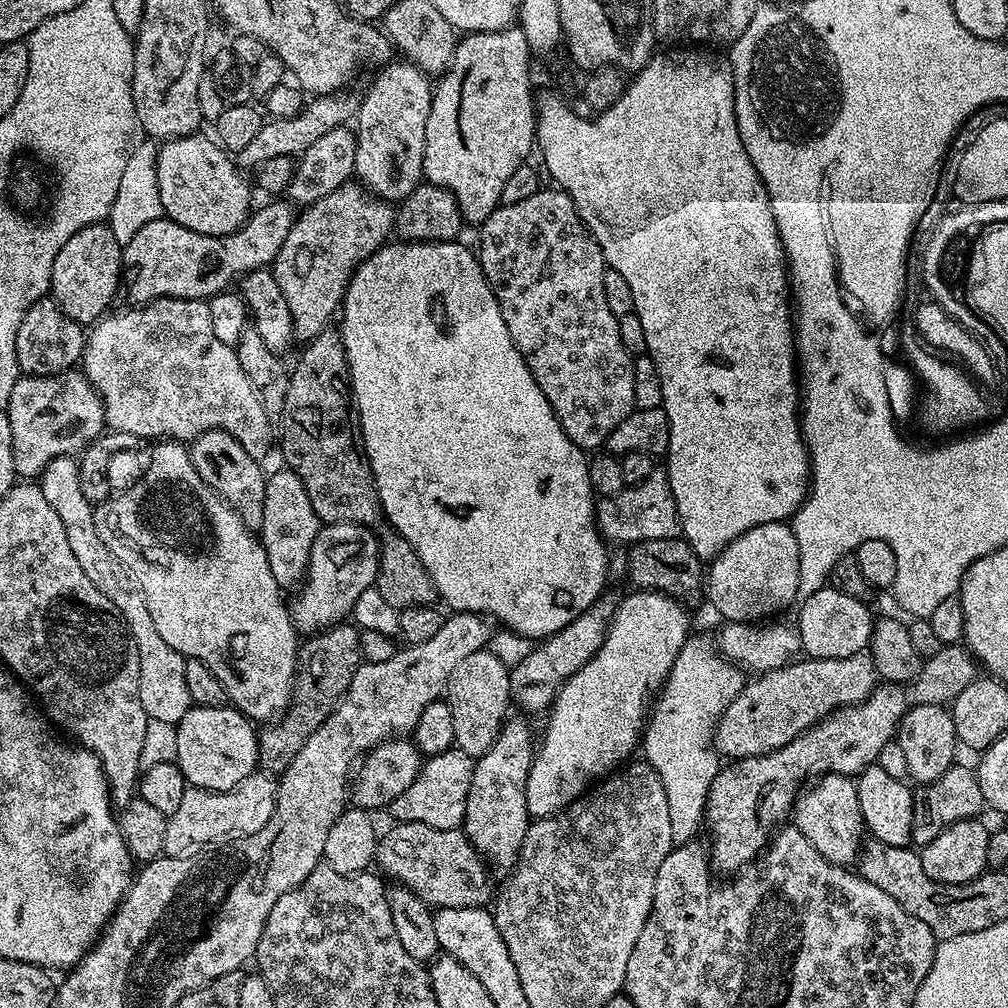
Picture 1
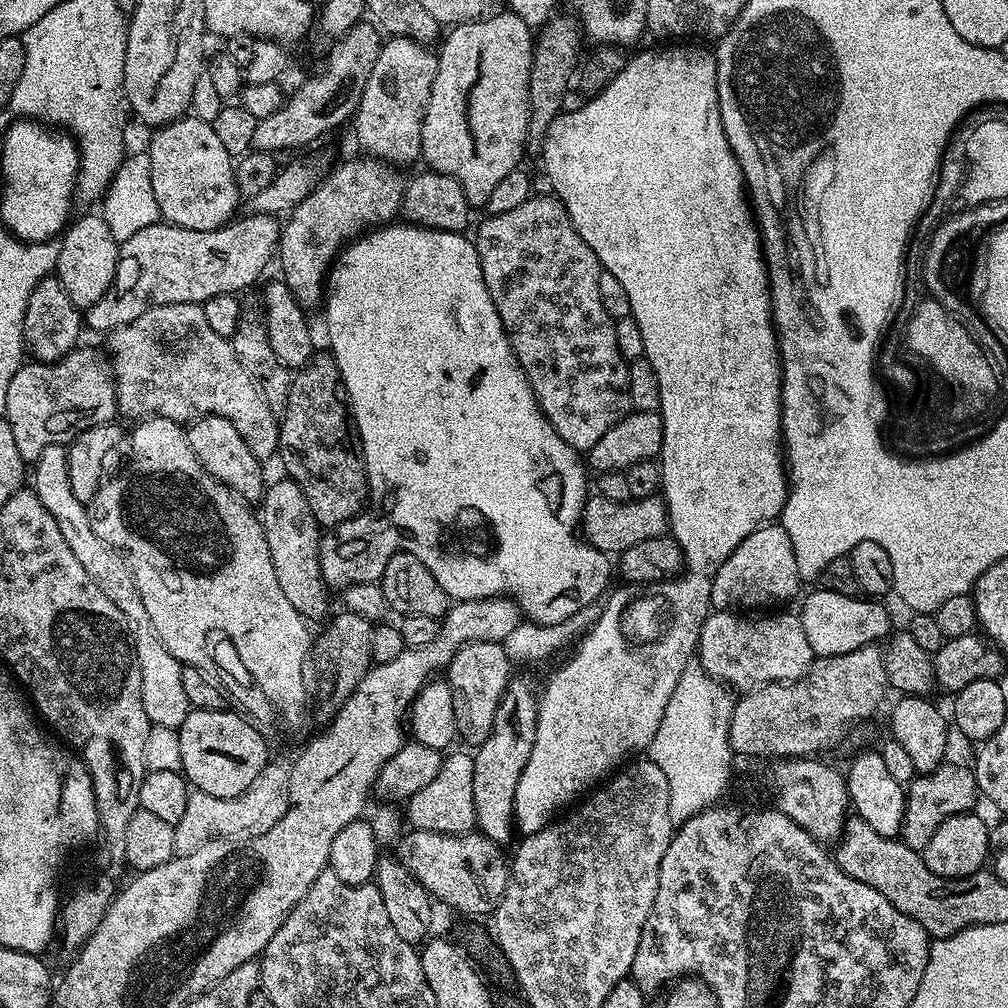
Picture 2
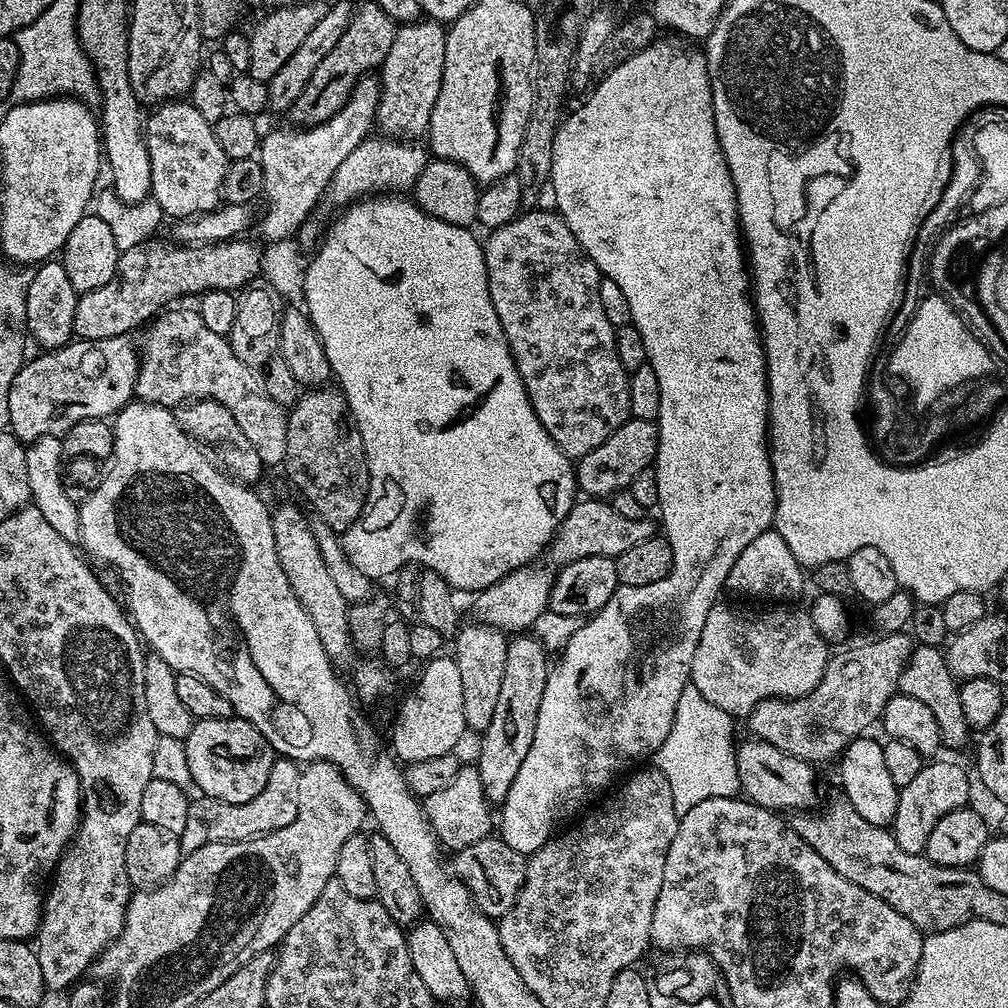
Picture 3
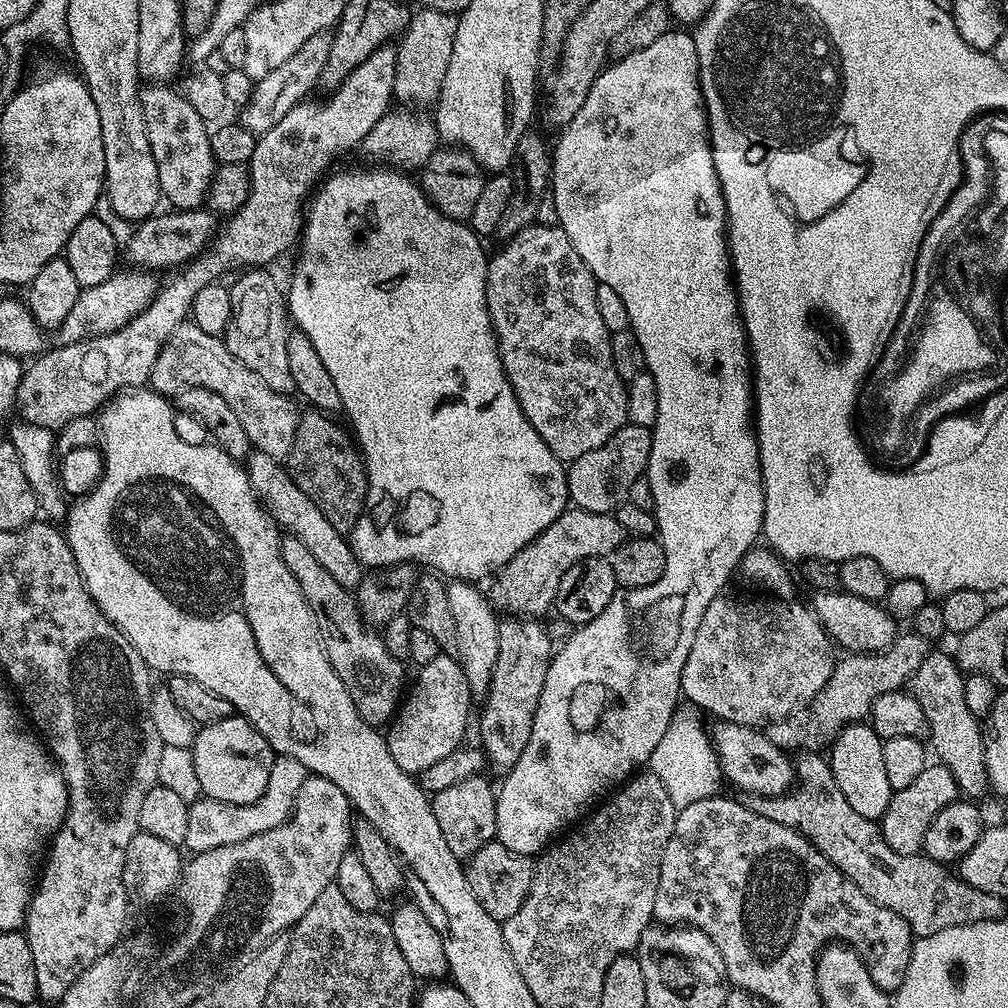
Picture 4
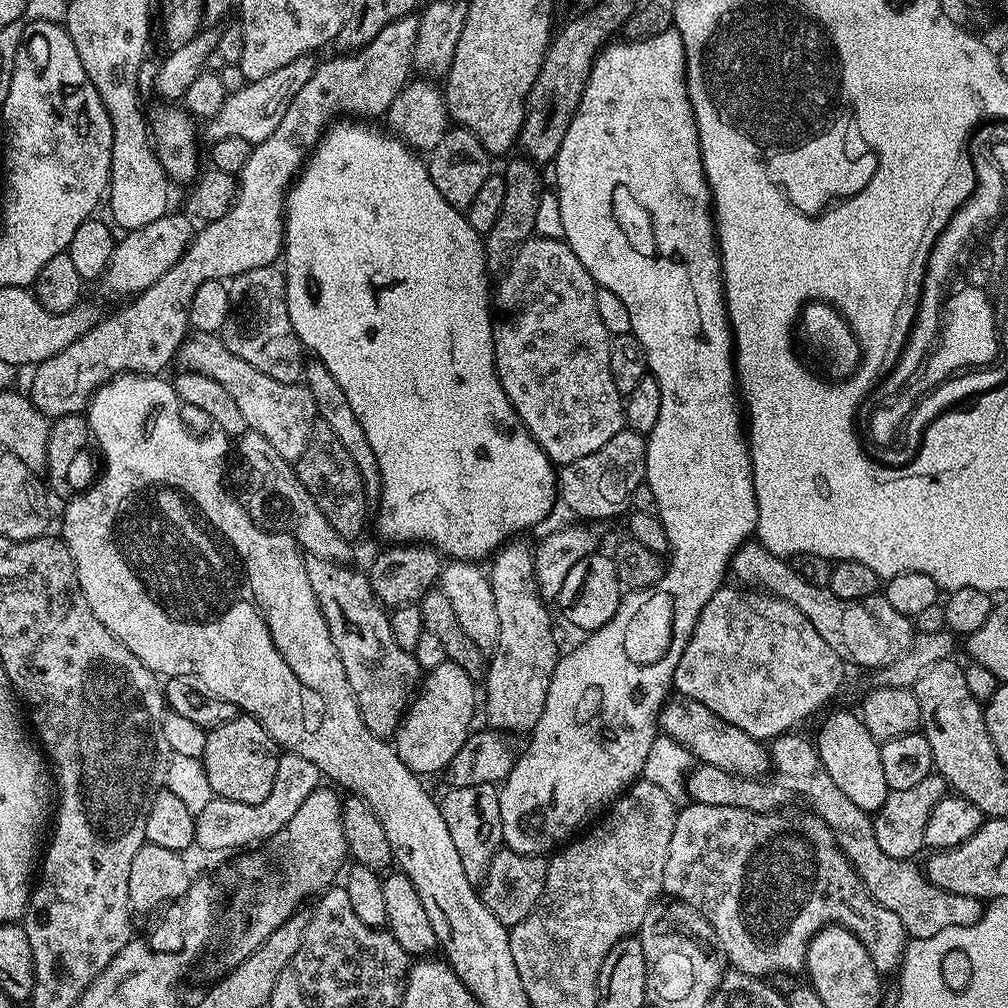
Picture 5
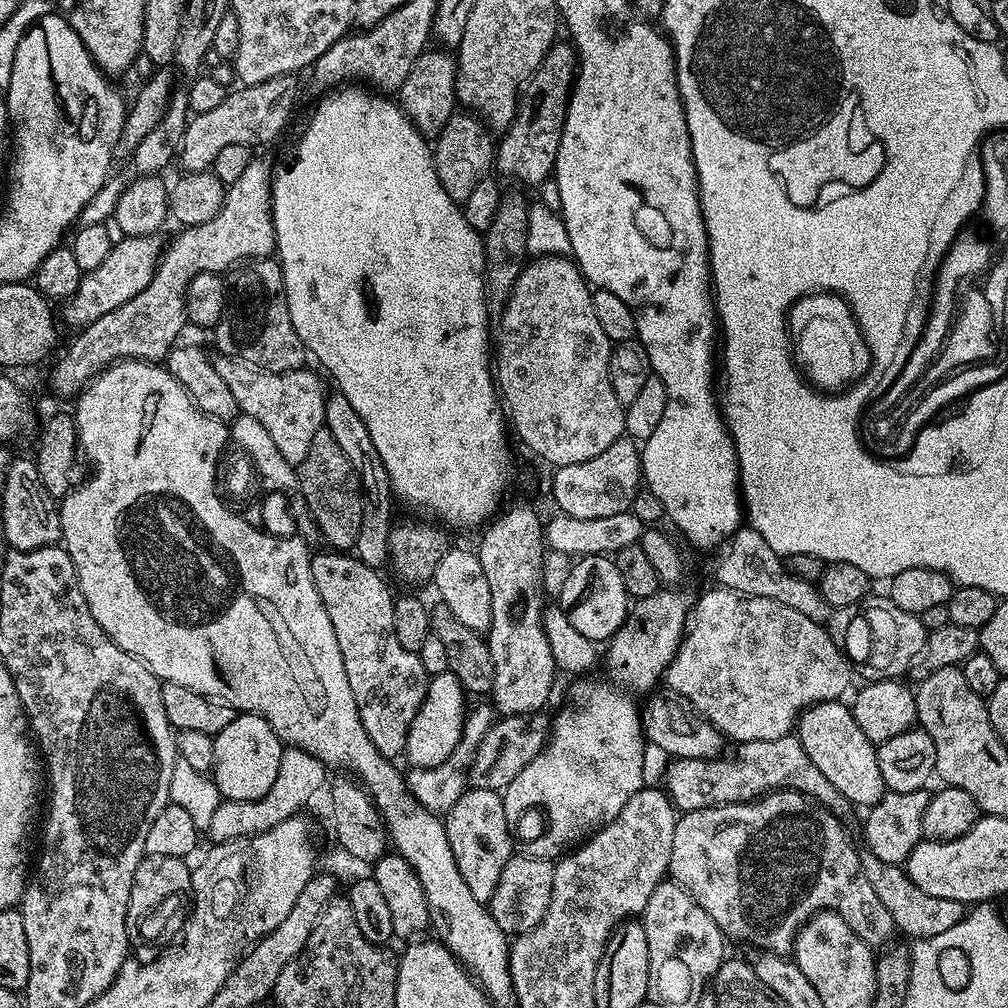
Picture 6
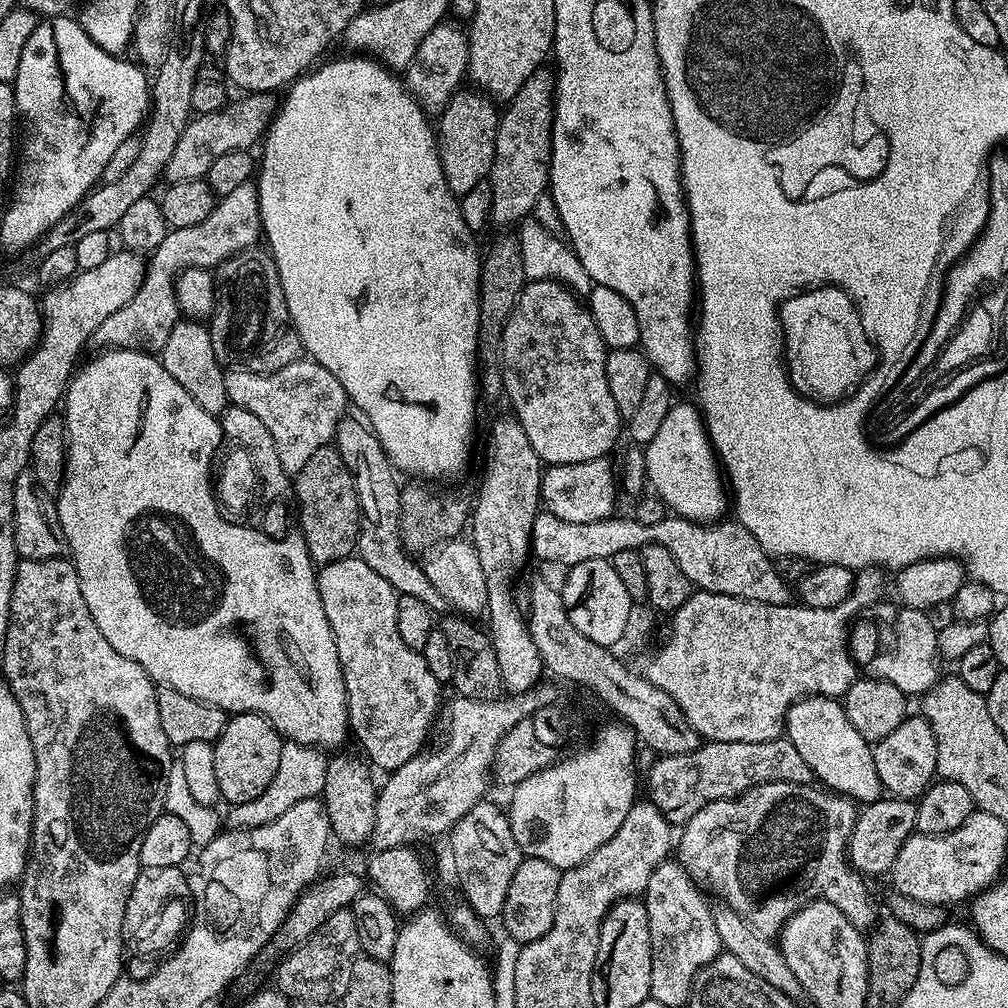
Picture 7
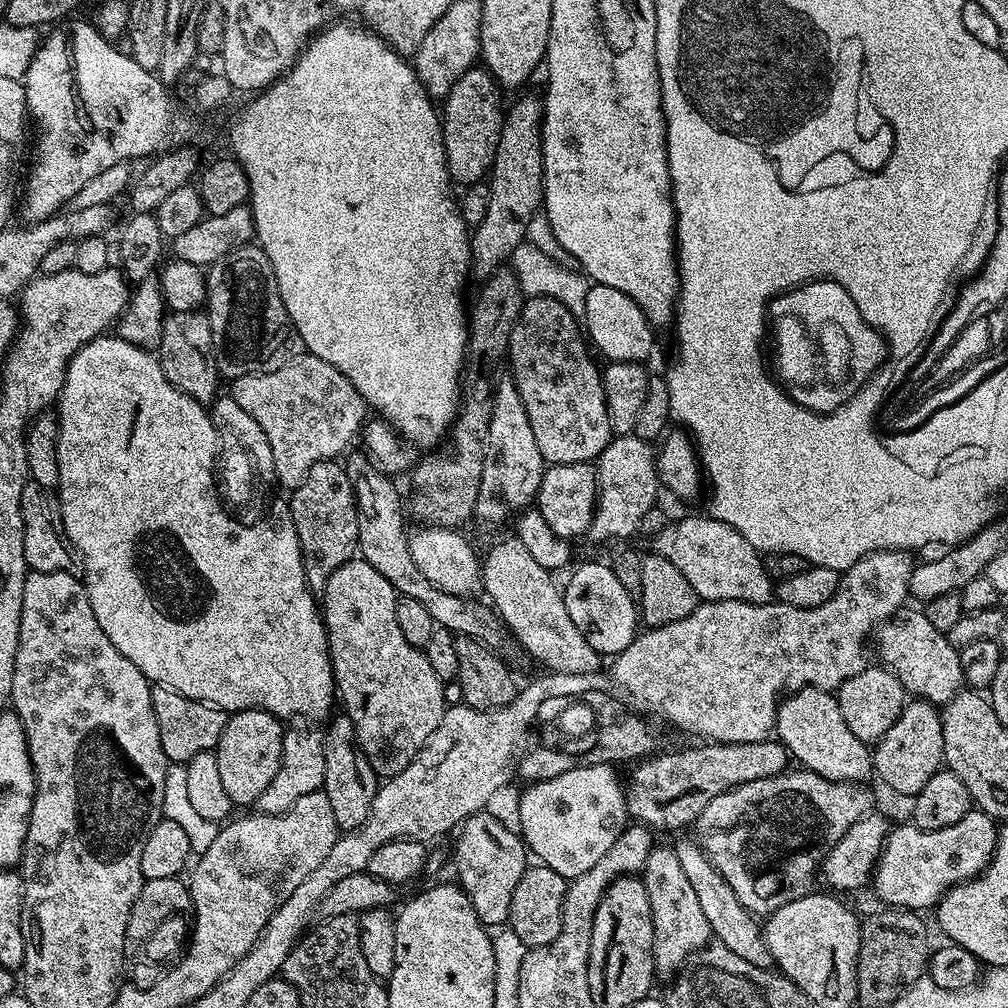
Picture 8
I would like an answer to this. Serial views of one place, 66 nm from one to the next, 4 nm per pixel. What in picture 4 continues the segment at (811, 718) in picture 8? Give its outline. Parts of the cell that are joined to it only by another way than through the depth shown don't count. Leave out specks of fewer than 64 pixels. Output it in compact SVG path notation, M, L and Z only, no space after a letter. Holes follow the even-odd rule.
M868 722L847 724L830 745L830 763L834 782L838 782L838 790L842 790L846 802L850 802L850 807L856 813L862 814L862 818L875 821L886 814L886 806L890 806L893 793L886 778L886 762L882 758L883 745L884 741Z

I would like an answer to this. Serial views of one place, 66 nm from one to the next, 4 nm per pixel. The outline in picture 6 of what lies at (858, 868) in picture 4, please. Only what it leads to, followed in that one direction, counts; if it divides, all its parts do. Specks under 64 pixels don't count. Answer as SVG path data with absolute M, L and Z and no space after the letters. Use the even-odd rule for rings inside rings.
M789 734L782 738L740 742L733 748L736 749L732 753L729 751L727 754L721 754L714 758L673 759L669 763L668 769L664 772L662 788L677 813L683 814L723 804L745 804L751 800L759 800L760 797L768 795L770 792L787 790L806 794L811 800L817 800L824 808L829 808L834 815L841 818L847 817L846 814L850 811L848 800L838 790L834 790L834 786L822 775L822 770L818 770L818 766L814 766L814 762L810 762L810 754L806 754L806 749L803 748L802 742L795 734ZM870 854L861 855L860 861L862 862L862 870L870 881L870 887L874 889L874 894L878 894L882 906L886 906L886 910L890 910L890 918L896 924L897 929L901 933L904 931L908 938L921 940L922 938L930 938L934 934L943 934L945 930L950 930L950 926L958 926L958 922L964 919L965 905L954 902L950 898L934 898L923 890L918 890L918 886L914 886L914 882L910 882L907 871L901 865L887 864Z

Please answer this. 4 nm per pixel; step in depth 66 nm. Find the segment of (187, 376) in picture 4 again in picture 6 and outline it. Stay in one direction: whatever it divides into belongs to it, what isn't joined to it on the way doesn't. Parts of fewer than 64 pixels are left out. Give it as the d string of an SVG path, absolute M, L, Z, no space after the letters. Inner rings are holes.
M232 356L217 359L215 365L230 394L234 394L237 409L243 415L258 418L258 422L270 430L270 438L274 438L278 450L282 450L282 458L293 466L299 466L310 450L310 442L314 442L314 434L324 428L329 393L324 392L323 382L308 372L307 367L296 368L292 372L265 372L263 368L255 368Z

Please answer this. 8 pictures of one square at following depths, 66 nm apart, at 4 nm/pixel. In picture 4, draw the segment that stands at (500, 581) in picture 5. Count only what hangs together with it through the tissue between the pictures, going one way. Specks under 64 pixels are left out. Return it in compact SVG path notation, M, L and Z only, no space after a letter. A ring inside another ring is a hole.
M536 618L500 620L498 662L494 662L490 690L482 701L479 743L487 763L501 770L512 768L514 762L522 758L522 750L526 750L526 742L530 742L542 686L546 686L546 670L554 655L554 643L540 623Z

